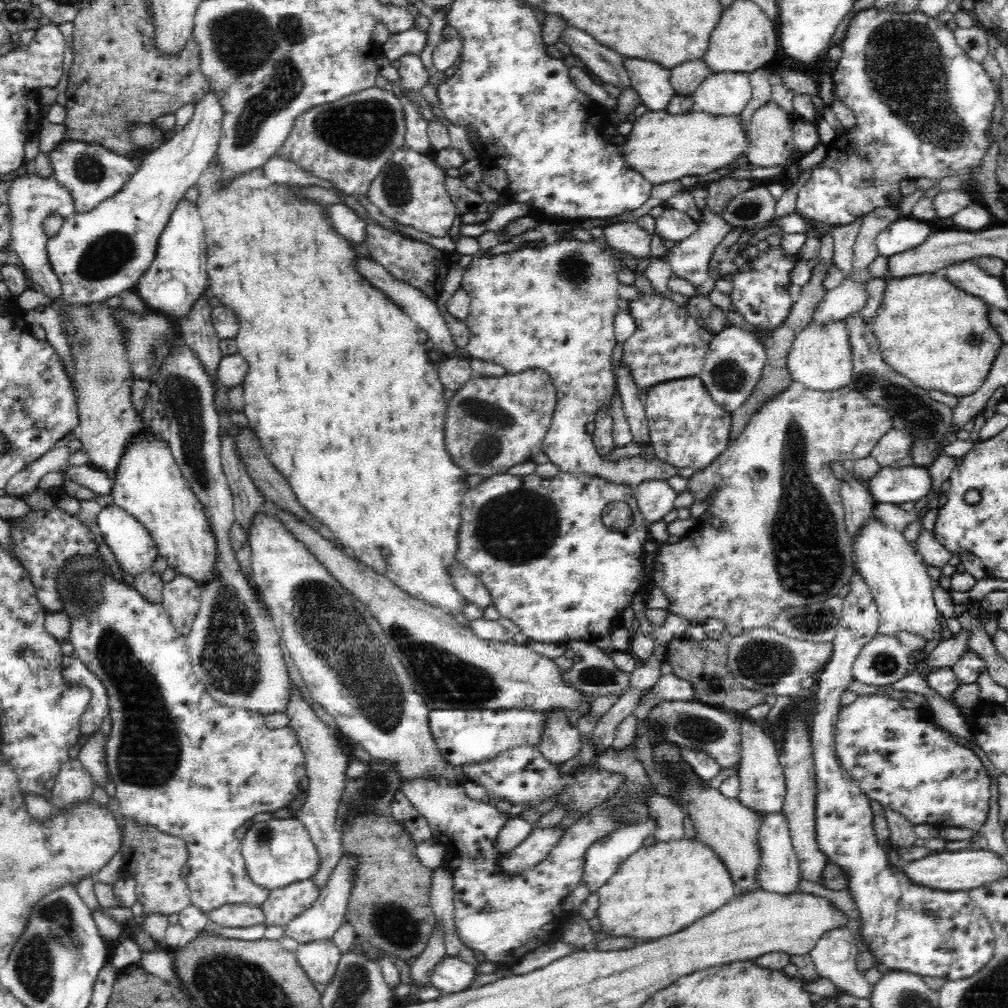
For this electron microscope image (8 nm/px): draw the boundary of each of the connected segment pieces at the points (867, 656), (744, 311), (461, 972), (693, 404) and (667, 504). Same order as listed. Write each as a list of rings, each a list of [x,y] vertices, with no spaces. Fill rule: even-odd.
[[[878,634],[867,642],[853,662],[853,678],[870,686],[887,686],[910,669],[909,649],[896,636]]]
[[[807,233],[786,234],[782,238],[780,250],[770,248],[770,252],[760,252],[760,256],[752,264],[750,270],[742,270],[734,276],[734,282],[732,282],[734,290],[729,296],[733,306],[746,321],[755,326],[762,334],[766,334],[766,337],[772,334],[788,318],[792,300],[790,300],[784,286],[790,284],[790,277],[788,276],[790,276],[791,270],[795,268],[790,256],[792,258],[798,256],[798,250],[802,248],[802,244],[806,242],[807,237]]]
[[[446,955],[434,966],[429,982],[444,995],[449,995],[468,989],[476,974],[473,965]]]
[[[699,376],[664,382],[646,392],[650,447],[656,458],[676,469],[706,469],[728,446],[731,414],[713,402]]]
[[[644,481],[635,489],[637,505],[646,521],[662,520],[674,508],[677,493],[667,481]]]

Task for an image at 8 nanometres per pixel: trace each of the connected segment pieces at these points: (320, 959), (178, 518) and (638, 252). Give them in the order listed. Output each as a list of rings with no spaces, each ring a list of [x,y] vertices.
[[[309,942],[296,950],[296,958],[312,984],[327,985],[336,974],[343,955],[333,942]]]
[[[152,431],[134,434],[128,438],[124,449],[119,468],[111,477],[113,503],[148,529],[159,555],[166,558],[178,575],[188,576],[203,586],[204,582],[214,578],[215,538],[202,503],[197,501],[187,478],[175,462],[165,434],[156,435]]]
[[[636,222],[612,223],[603,227],[602,237],[611,248],[630,254],[636,259],[647,258],[650,255],[650,240],[652,234],[637,225]]]

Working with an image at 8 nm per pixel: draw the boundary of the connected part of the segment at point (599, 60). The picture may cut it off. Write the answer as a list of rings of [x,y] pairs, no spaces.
[[[566,28],[559,40],[568,44],[575,56],[598,76],[605,84],[613,84],[621,90],[631,88],[629,74],[625,67],[625,60],[614,50],[600,46],[590,34],[578,28]]]

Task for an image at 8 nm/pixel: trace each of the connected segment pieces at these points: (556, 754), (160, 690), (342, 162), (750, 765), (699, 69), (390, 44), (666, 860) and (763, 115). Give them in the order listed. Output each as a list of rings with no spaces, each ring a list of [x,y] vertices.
[[[564,708],[542,711],[546,722],[540,732],[539,751],[552,765],[562,764],[578,754],[582,741],[581,734],[567,719]]]
[[[108,570],[103,576],[103,583],[99,586],[101,597],[104,602],[97,603],[92,612],[86,612],[81,617],[70,620],[71,631],[68,641],[75,648],[77,656],[100,679],[106,694],[108,694],[108,713],[111,715],[111,731],[107,735],[107,765],[111,780],[115,784],[116,799],[120,805],[120,811],[125,818],[136,818],[139,826],[154,826],[159,828],[161,834],[174,835],[180,838],[188,847],[189,860],[184,866],[184,881],[188,883],[191,903],[198,906],[202,912],[210,913],[210,910],[224,906],[224,904],[250,904],[254,907],[262,906],[268,898],[270,890],[256,885],[246,871],[245,861],[241,853],[241,842],[235,837],[235,831],[246,821],[253,819],[260,813],[276,813],[286,807],[297,798],[298,783],[305,777],[304,754],[298,746],[295,730],[286,725],[284,730],[268,729],[264,725],[264,715],[244,709],[243,707],[227,707],[212,700],[212,696],[204,689],[204,685],[194,686],[199,680],[196,678],[191,665],[191,657],[188,656],[189,648],[184,635],[175,630],[171,623],[168,611],[161,605],[148,602],[135,589],[130,581],[118,583],[114,581]]]
[[[374,85],[372,88],[348,94],[329,104],[312,107],[307,110],[308,112],[296,118],[295,126],[276,153],[278,156],[286,156],[292,162],[300,164],[310,174],[328,180],[338,191],[351,196],[360,203],[362,198],[368,198],[369,186],[377,174],[380,174],[385,162],[391,159],[396,150],[406,147],[407,128],[403,100],[396,95],[394,89]]]
[[[744,720],[739,723],[741,736],[741,762],[739,764],[738,800],[752,811],[766,812],[766,815],[780,813],[785,798],[784,771],[779,763],[778,740],[756,721]]]
[[[702,59],[683,62],[670,68],[670,85],[678,95],[693,93],[701,82],[710,76],[710,69]]]
[[[412,27],[410,30],[390,34],[385,42],[380,44],[380,55],[388,61],[400,60],[406,55],[418,55],[426,42],[426,33]]]
[[[660,842],[650,848],[640,848],[626,859],[616,874],[597,890],[598,908],[596,916],[602,934],[615,938],[634,938],[637,943],[648,943],[666,938],[664,934],[676,934],[702,916],[718,910],[737,896],[735,882],[718,855],[703,842]]]
[[[771,98],[766,104],[756,108],[752,116],[747,132],[749,163],[754,164],[754,166],[762,166],[762,168],[772,168],[772,166],[786,164],[790,152],[794,151],[794,143],[792,143],[793,118],[788,116],[786,111]]]

